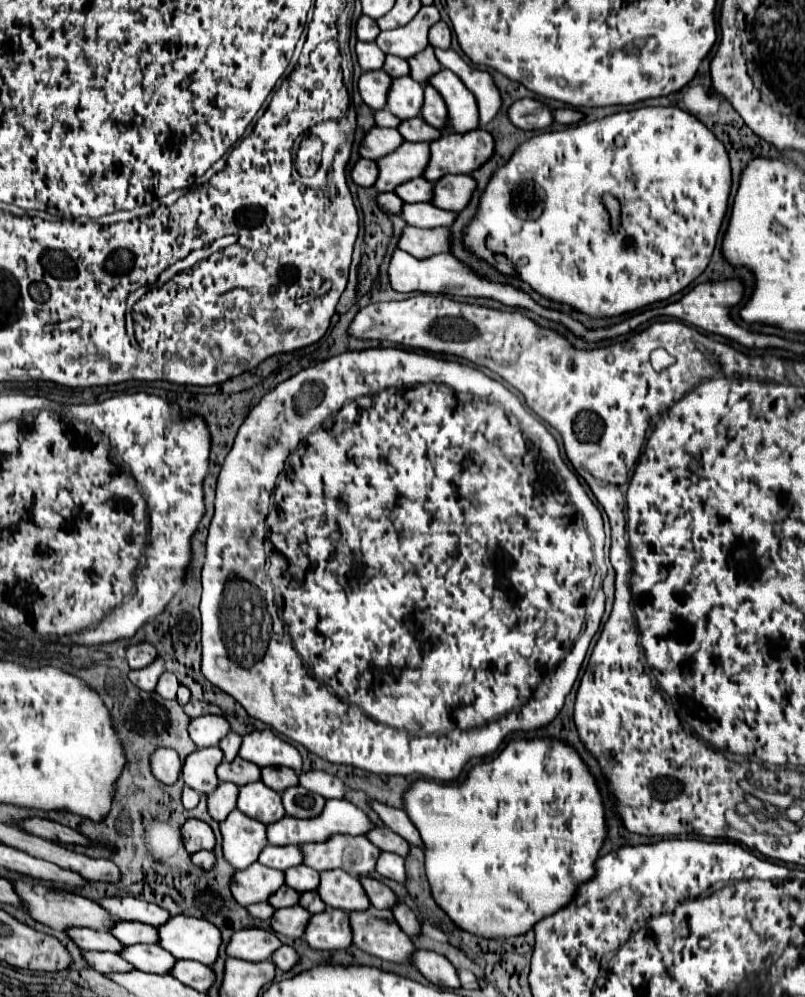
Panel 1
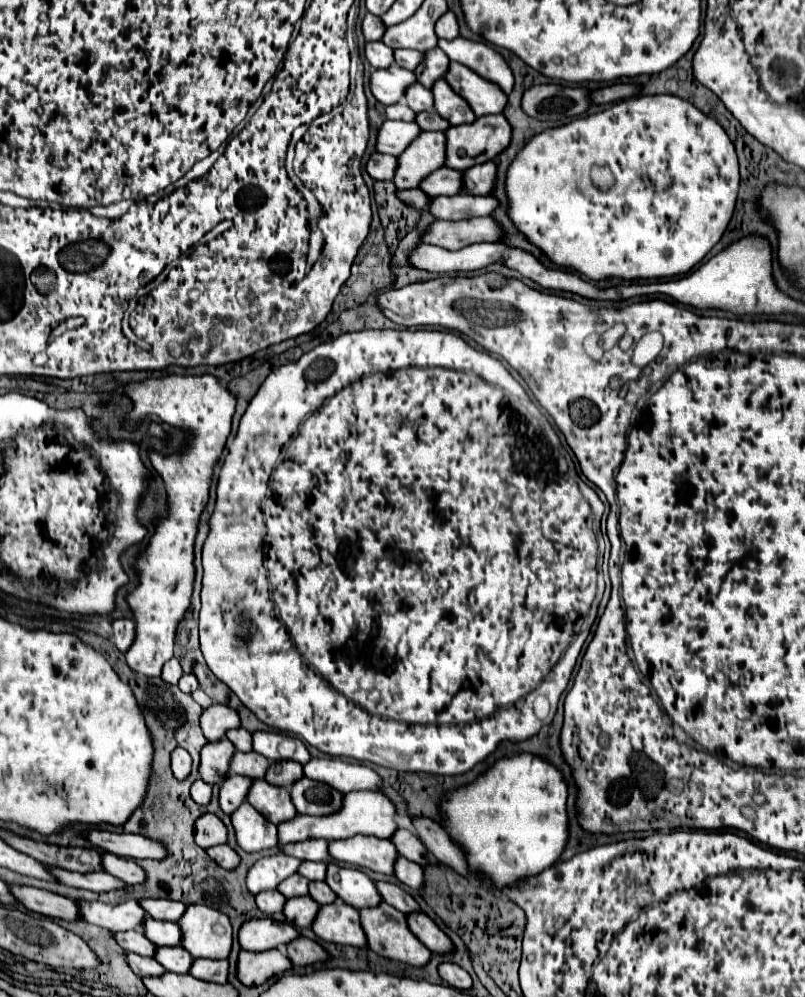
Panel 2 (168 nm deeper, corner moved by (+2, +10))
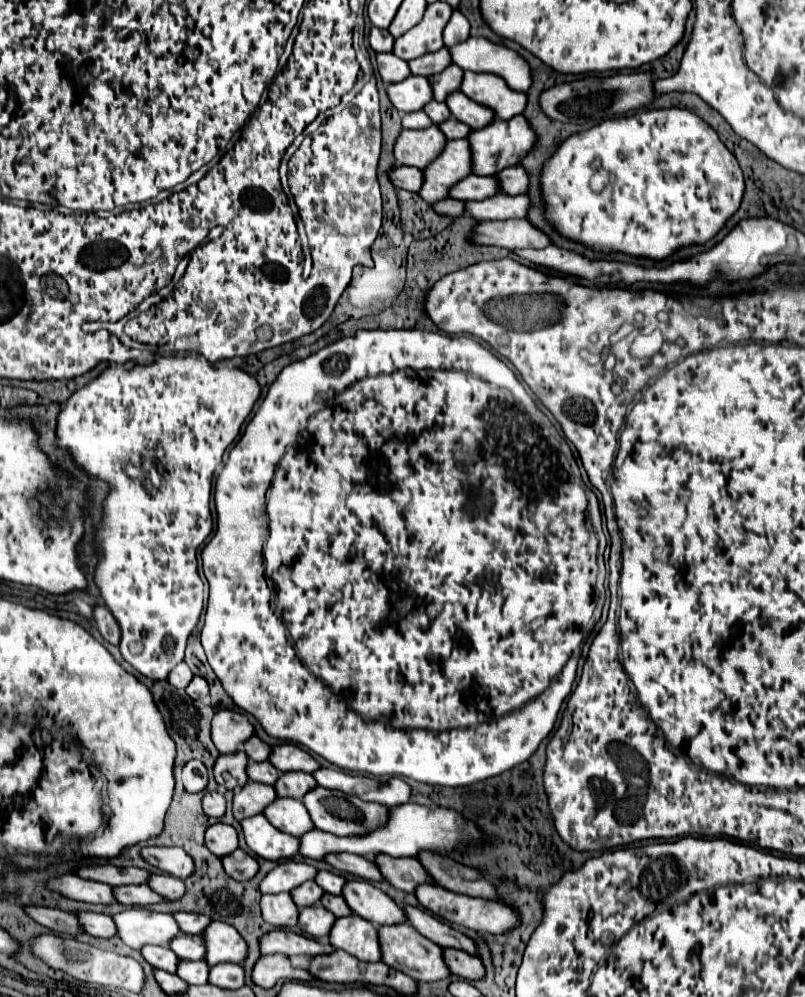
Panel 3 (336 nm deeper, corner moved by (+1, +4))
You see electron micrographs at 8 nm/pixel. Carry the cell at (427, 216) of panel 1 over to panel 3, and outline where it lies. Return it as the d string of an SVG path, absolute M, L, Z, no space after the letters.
M498 193L494 197L482 199L482 201L470 201L466 203L466 213L476 221L488 221L488 219L524 219L528 215L532 201L528 193L522 195L508 195Z

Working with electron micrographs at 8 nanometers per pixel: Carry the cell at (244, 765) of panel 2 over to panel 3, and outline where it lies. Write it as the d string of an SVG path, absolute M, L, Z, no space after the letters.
M270 761L264 763L250 763L248 765L248 777L250 781L260 781L266 785L274 785L278 779L278 769L274 769L274 765Z

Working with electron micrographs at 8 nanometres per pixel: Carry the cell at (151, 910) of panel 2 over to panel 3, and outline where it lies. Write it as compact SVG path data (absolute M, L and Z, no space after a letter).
M174 913L180 929L190 935L202 935L206 931L206 925L210 925L210 917L198 915L198 913Z

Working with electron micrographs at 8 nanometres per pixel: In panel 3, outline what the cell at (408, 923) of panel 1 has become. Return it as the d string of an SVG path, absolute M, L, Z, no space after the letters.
M444 949L444 959L446 959L450 971L460 979L478 981L478 979L484 979L484 975L486 975L486 969L484 969L482 961L478 957L472 957L472 955L464 953L464 951Z

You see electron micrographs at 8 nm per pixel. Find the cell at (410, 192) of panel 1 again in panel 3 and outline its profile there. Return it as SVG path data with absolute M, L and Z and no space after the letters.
M470 175L464 177L462 181L458 181L452 191L450 197L460 199L460 201L476 201L476 199L486 199L500 193L500 185L498 179L494 177L480 177L480 175Z

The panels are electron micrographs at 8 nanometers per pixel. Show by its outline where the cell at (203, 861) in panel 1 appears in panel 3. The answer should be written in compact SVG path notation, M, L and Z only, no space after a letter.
M236 849L234 853L222 857L222 865L226 873L236 881L248 881L258 873L258 861L242 849Z

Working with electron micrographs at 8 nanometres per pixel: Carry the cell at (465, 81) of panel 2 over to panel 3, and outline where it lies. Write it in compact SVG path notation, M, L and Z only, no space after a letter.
M466 71L460 91L480 105L494 109L498 119L512 119L526 109L526 93L514 91L498 75Z

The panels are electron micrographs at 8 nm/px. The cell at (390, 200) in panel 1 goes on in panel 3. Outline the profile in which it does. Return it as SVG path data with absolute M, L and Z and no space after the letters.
M444 199L440 203L434 205L436 213L440 215L450 215L450 217L460 217L466 213L466 203L458 201L458 199Z

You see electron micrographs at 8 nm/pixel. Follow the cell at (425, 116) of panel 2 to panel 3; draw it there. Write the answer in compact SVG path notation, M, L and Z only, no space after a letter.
M448 119L448 121L440 123L438 127L442 129L442 133L446 133L448 139L464 139L464 137L470 135L470 131L472 131L466 123L462 123L462 121L458 121L458 119Z

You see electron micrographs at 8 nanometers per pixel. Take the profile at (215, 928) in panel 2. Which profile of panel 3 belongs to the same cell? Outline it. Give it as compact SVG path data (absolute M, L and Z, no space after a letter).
M214 921L204 931L206 941L206 963L218 965L222 961L228 963L244 963L248 947L240 933L222 921Z

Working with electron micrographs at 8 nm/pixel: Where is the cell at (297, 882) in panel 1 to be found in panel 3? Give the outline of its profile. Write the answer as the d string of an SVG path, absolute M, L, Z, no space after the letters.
M318 871L314 881L330 895L342 895L342 887L346 885L346 877L330 873L330 871Z

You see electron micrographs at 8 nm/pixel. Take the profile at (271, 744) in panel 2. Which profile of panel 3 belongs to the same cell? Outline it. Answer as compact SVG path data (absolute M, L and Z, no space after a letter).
M278 745L272 747L270 763L280 769L282 773L286 771L304 771L304 773L314 773L320 769L318 761L304 749L296 745Z

